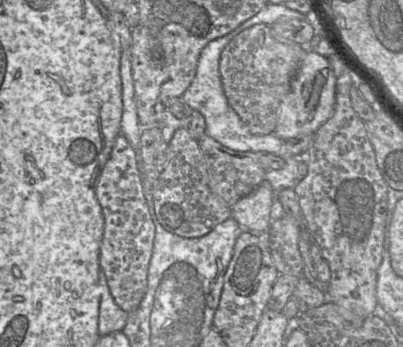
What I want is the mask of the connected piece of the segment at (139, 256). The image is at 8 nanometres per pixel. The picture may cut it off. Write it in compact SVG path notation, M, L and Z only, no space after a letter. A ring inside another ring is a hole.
M123 134L115 139L110 157L98 176L95 192L103 219L100 269L105 273L114 301L129 313L139 306L147 290L155 225L143 193L137 152Z

